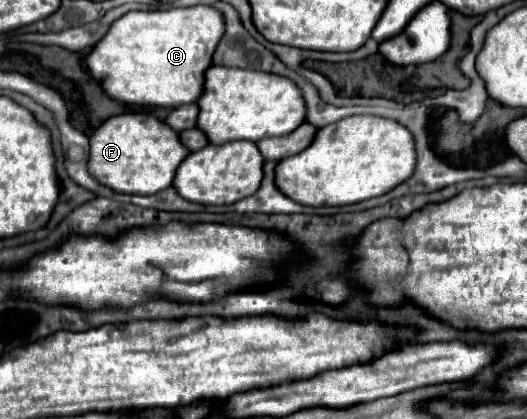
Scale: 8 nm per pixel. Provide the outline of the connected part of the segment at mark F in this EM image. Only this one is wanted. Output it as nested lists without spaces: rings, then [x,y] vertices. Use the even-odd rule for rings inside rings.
[[[121,113],[115,117],[109,117],[99,125],[99,129],[89,139],[89,161],[87,169],[95,181],[101,185],[107,185],[109,189],[115,189],[115,193],[127,193],[127,195],[155,195],[171,185],[175,169],[185,159],[189,151],[181,145],[177,133],[167,127],[163,121],[155,119],[149,113]]]

